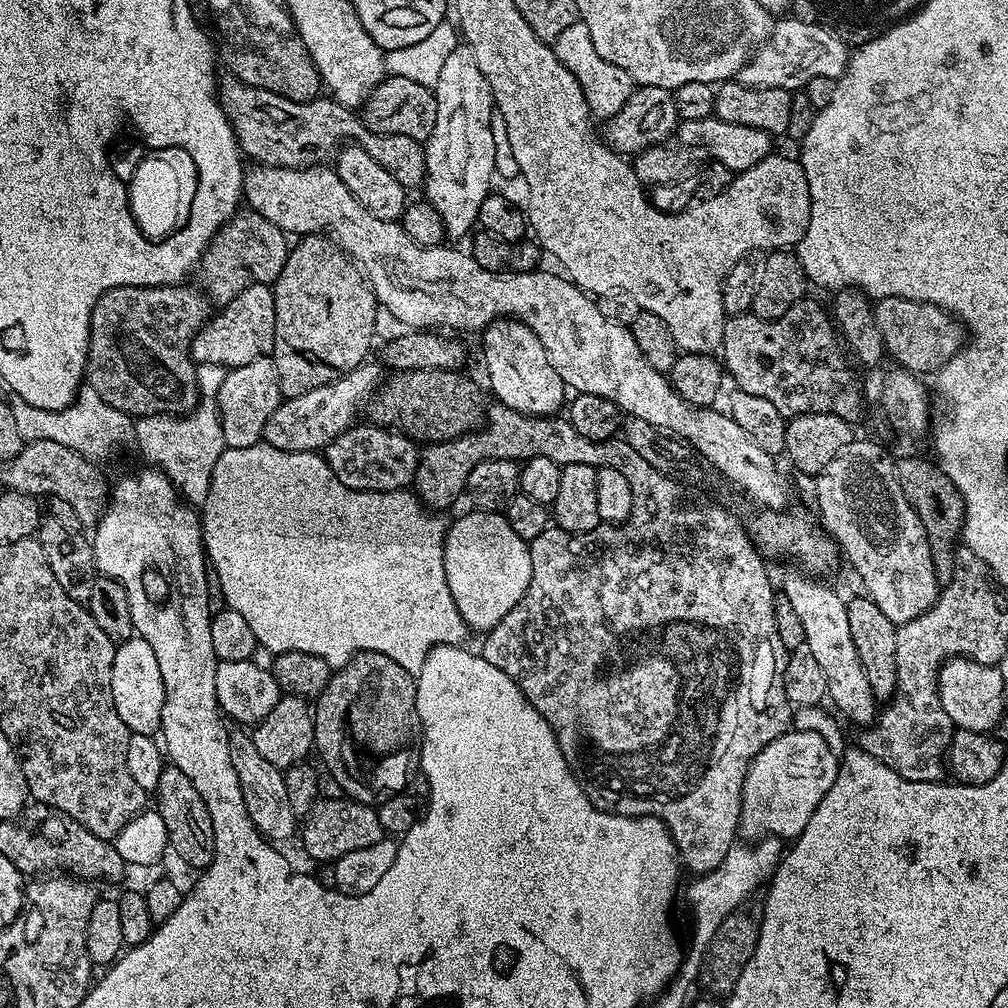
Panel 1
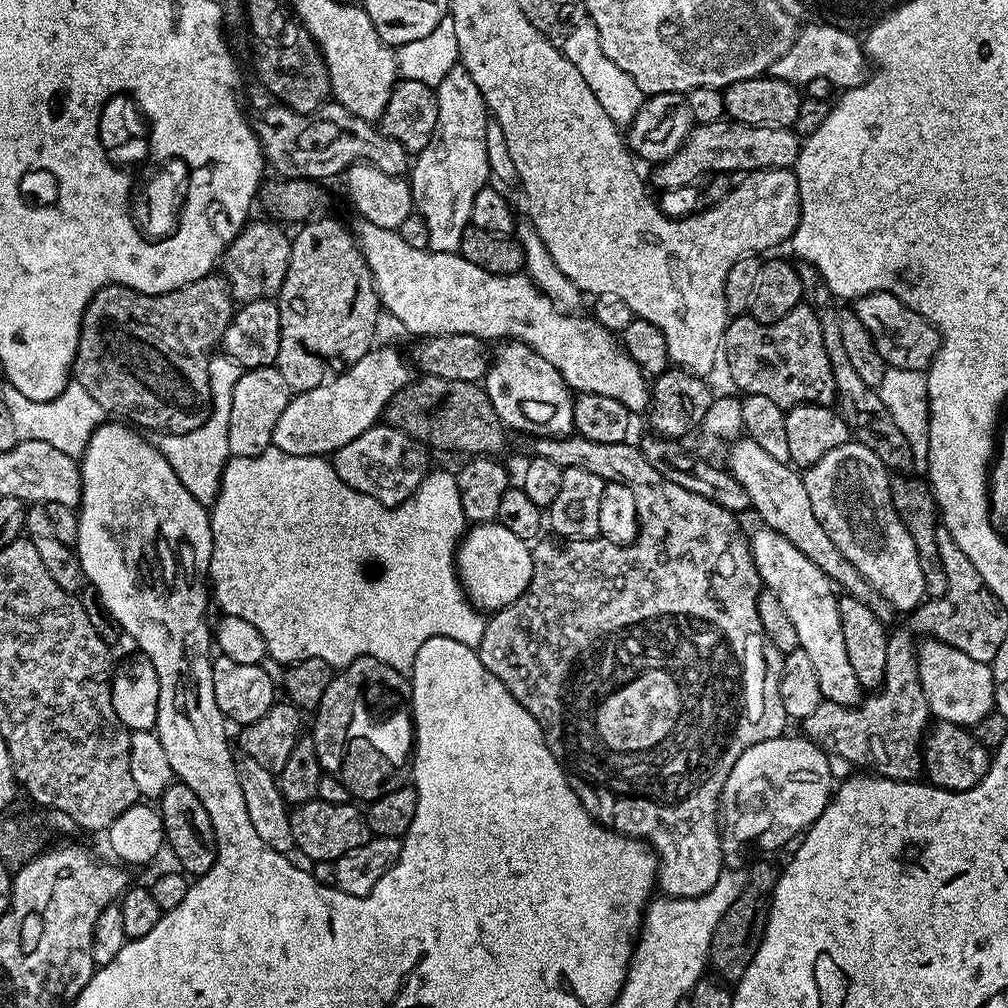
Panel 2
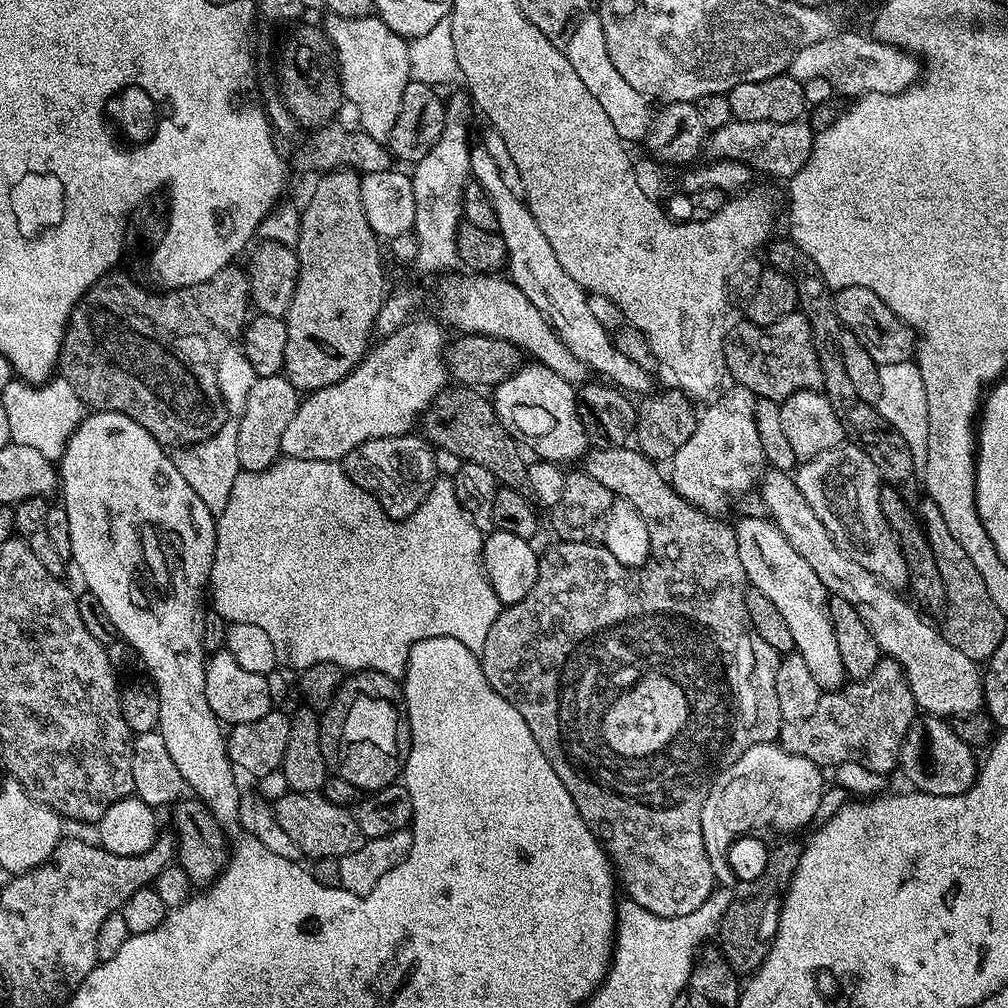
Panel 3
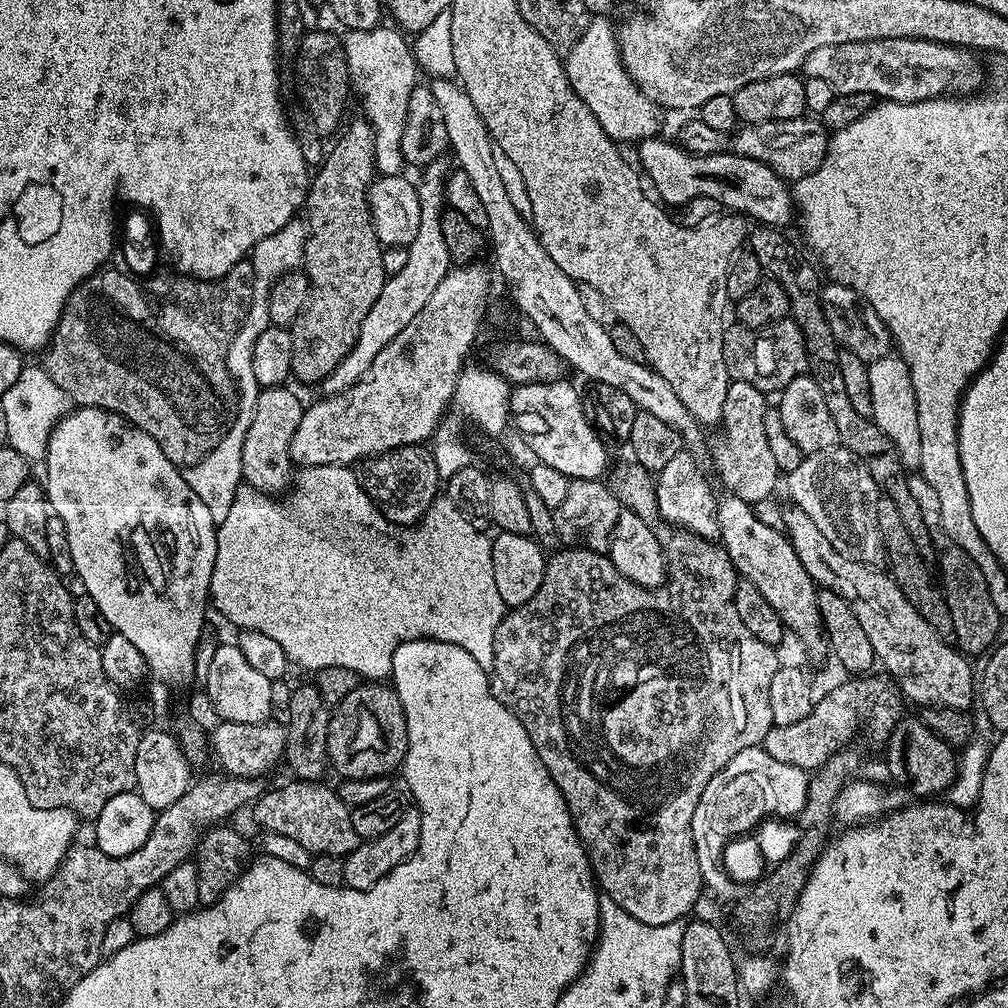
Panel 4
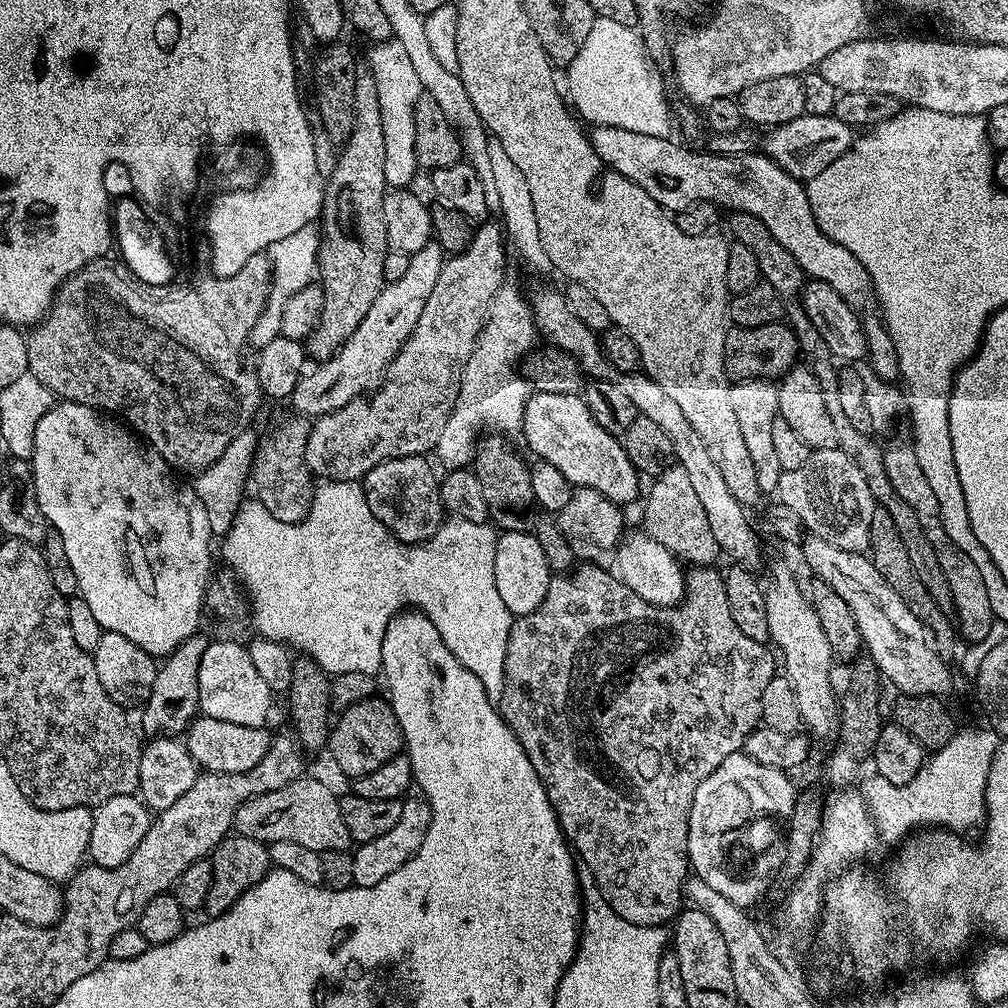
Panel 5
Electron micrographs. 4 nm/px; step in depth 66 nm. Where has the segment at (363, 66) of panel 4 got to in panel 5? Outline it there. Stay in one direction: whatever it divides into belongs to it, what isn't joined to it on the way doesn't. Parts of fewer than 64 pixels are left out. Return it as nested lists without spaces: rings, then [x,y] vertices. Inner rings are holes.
[[[396,39],[373,43],[368,52],[368,64],[374,86],[378,86],[378,110],[382,112],[382,138],[386,140],[386,164],[384,183],[389,189],[404,190],[418,173],[416,151],[414,150],[414,114],[416,103],[420,100],[422,89],[418,74],[402,42]]]

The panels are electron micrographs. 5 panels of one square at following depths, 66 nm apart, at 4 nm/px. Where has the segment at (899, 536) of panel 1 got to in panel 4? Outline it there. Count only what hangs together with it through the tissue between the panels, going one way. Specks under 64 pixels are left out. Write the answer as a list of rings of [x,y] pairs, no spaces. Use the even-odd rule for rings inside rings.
[[[843,446],[810,452],[798,470],[787,473],[786,480],[791,503],[810,514],[814,526],[830,538],[834,550],[863,564],[876,566],[881,563],[884,544],[880,541],[876,507],[882,493],[863,460]]]

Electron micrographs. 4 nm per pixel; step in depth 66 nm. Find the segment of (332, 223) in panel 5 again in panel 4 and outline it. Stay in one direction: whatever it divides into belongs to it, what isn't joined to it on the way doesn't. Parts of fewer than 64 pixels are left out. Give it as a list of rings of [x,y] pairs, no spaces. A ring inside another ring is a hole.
[[[350,120],[335,137],[336,145],[327,149],[322,160],[324,165],[317,172],[315,169],[308,185],[309,233],[302,268],[308,278],[310,295],[300,317],[290,328],[294,342],[292,376],[304,384],[319,385],[332,373],[334,366],[350,354],[354,342],[358,342],[358,330],[362,330],[370,306],[378,302],[386,279],[384,248],[374,230],[368,205],[368,187],[377,175],[376,135],[370,121]]]

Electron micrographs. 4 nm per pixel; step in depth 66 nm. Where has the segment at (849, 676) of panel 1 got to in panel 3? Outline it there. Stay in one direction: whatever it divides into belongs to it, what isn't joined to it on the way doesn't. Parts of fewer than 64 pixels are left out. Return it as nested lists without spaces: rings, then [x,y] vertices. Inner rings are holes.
[[[740,516],[737,521],[734,527],[738,542],[738,556],[742,558],[742,570],[746,570],[749,585],[755,591],[766,594],[766,598],[770,598],[770,602],[774,602],[774,606],[782,613],[782,618],[786,621],[787,628],[790,629],[790,635],[794,638],[794,652],[801,655],[803,661],[807,663],[820,689],[824,692],[834,692],[838,688],[843,688],[846,677],[842,657],[838,650],[838,641],[834,636],[834,626],[830,622],[830,610],[828,609],[830,593],[826,590],[826,586],[822,586],[818,574],[814,574],[814,569],[798,555],[798,550],[794,550],[790,542],[786,542],[782,530],[778,530],[771,519]]]

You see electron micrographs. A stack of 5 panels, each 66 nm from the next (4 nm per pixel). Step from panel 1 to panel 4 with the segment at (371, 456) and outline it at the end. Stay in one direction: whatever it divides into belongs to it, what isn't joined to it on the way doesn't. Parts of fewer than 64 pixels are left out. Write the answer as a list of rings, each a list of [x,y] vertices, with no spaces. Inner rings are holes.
[[[407,444],[393,448],[390,452],[381,452],[371,457],[361,468],[364,469],[358,472],[360,485],[376,503],[380,513],[392,524],[411,526],[422,519],[432,501],[437,499],[439,492],[436,491],[442,488],[431,451],[419,444]]]

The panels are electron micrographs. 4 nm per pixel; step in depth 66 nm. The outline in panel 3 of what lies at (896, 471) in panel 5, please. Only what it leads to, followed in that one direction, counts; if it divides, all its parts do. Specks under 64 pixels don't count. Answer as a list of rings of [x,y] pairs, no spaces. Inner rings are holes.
[[[930,499],[921,500],[918,515],[924,525],[924,533],[928,536],[934,562],[938,562],[938,574],[942,574],[942,582],[946,586],[946,603],[942,613],[942,631],[946,642],[950,642],[950,646],[958,646],[966,658],[986,662],[1006,638],[1006,617],[1002,610],[998,610],[998,606],[994,606],[994,598],[990,598],[990,590],[986,590],[986,582],[982,582],[982,574],[978,574],[974,562],[970,562],[963,544],[959,544],[956,536],[946,530],[946,522],[942,522],[938,506],[934,506]]]

